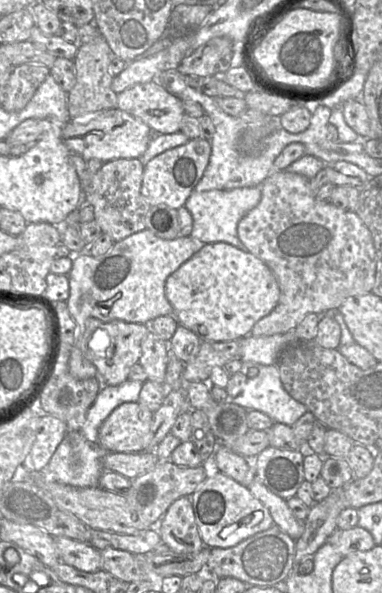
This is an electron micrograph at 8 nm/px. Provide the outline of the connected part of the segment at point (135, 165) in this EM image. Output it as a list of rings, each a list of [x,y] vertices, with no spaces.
[[[71,153],[70,161],[79,177],[83,197],[93,207],[94,220],[103,234],[109,235],[116,243],[146,229],[146,217],[152,206],[141,193],[144,165],[139,159],[111,160],[94,175],[89,173],[87,161],[80,155]]]

